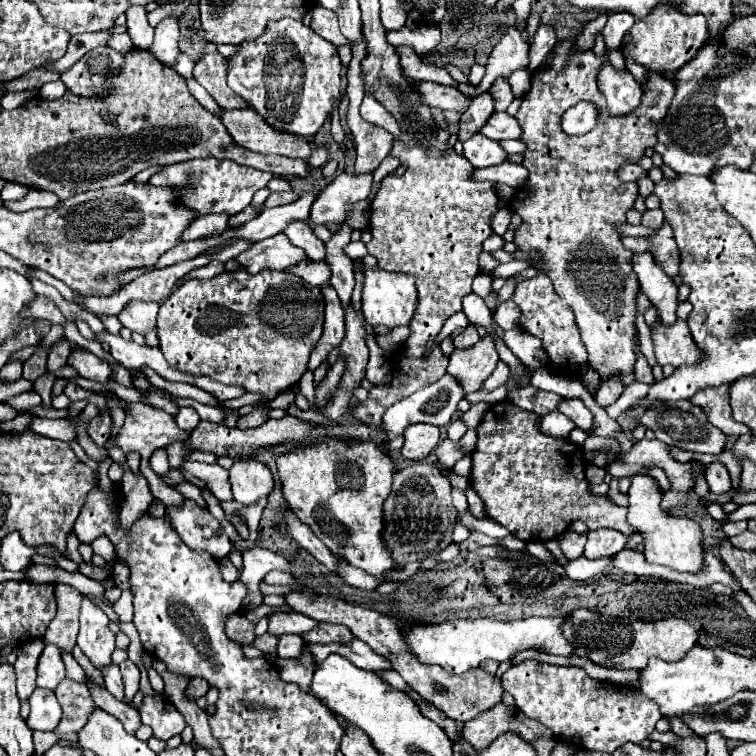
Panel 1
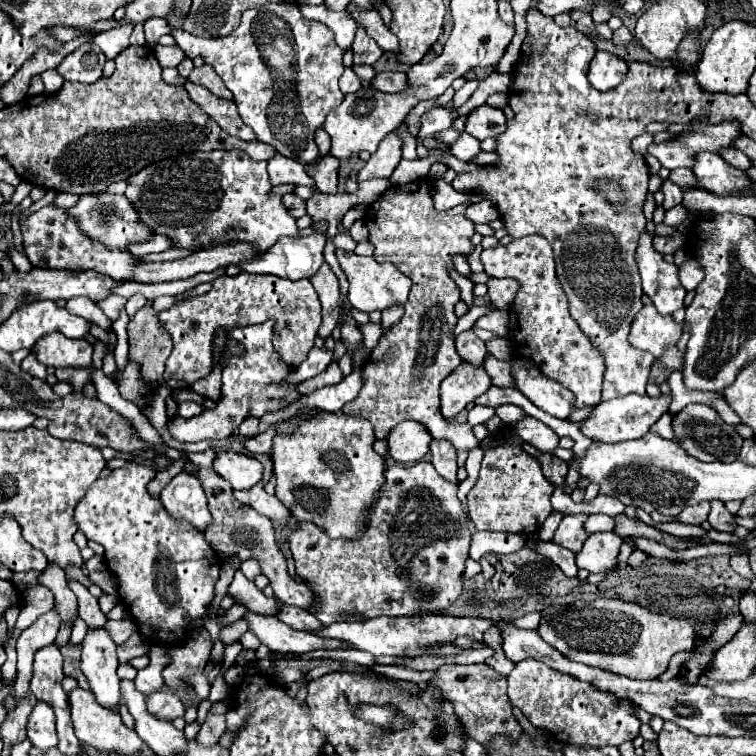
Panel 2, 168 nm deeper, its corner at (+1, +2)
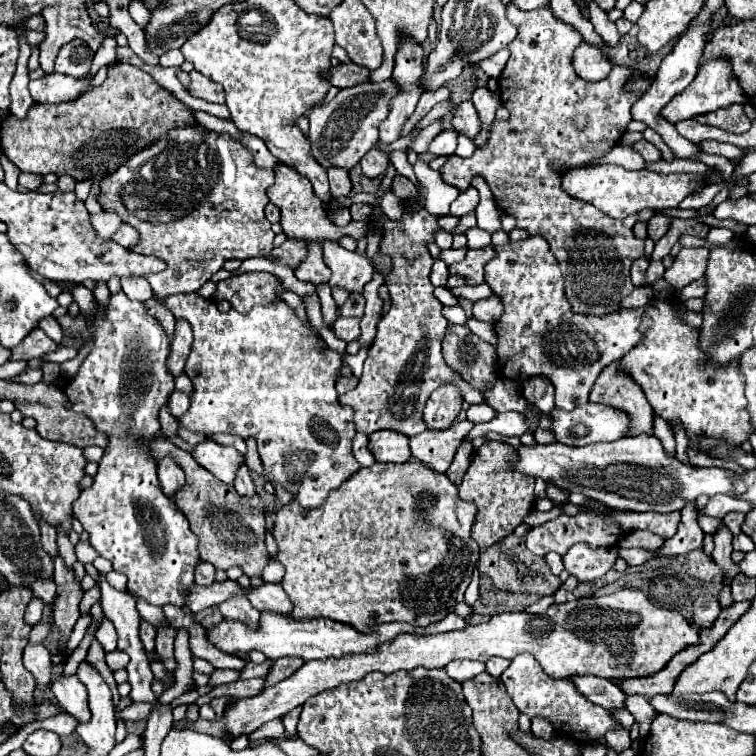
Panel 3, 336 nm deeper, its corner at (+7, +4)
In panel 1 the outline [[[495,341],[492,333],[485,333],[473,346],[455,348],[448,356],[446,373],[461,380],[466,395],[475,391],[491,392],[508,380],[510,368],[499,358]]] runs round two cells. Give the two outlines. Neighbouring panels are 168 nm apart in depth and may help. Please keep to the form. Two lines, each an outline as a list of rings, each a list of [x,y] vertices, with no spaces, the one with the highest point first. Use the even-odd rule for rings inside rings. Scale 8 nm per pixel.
[[[492,333],[480,336],[469,348],[455,348],[448,360],[446,373],[457,376],[464,385],[465,394],[480,391],[481,383],[492,374],[499,363],[499,354]]]
[[[499,359],[499,363],[493,369],[492,374],[481,383],[480,391],[491,392],[496,388],[503,387],[510,376],[509,374],[510,368]]]

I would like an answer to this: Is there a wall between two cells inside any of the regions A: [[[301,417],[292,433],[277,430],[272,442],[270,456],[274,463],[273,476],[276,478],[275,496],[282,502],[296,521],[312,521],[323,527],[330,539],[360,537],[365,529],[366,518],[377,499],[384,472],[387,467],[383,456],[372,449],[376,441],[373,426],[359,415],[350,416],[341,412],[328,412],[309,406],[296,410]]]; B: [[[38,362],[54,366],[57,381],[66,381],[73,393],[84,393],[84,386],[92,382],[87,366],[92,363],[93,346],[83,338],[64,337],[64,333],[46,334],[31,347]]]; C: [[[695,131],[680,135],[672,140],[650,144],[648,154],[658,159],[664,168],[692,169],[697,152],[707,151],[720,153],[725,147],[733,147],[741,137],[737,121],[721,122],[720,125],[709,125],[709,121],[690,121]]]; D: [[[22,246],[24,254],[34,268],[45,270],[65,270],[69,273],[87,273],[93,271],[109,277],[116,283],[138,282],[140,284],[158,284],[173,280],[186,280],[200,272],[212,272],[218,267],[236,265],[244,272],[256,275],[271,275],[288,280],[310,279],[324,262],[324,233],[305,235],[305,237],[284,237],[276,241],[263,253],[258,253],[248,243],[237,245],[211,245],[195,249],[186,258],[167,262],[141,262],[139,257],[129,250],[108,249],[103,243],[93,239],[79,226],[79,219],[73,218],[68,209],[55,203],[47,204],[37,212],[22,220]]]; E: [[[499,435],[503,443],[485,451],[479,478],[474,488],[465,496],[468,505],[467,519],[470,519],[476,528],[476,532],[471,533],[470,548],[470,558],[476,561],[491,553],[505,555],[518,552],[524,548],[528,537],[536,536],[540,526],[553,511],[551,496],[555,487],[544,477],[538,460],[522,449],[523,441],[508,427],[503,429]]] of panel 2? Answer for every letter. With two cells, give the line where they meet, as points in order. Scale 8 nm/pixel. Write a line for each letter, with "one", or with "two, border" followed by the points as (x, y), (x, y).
A: one
B: two, border (56, 368), (69, 366), (86, 368)
C: one
D: two, border (259, 253), (257, 256), (243, 261), (239, 267)
E: two, border (476, 531), (497, 530), (501, 532), (524, 533), (528, 536)

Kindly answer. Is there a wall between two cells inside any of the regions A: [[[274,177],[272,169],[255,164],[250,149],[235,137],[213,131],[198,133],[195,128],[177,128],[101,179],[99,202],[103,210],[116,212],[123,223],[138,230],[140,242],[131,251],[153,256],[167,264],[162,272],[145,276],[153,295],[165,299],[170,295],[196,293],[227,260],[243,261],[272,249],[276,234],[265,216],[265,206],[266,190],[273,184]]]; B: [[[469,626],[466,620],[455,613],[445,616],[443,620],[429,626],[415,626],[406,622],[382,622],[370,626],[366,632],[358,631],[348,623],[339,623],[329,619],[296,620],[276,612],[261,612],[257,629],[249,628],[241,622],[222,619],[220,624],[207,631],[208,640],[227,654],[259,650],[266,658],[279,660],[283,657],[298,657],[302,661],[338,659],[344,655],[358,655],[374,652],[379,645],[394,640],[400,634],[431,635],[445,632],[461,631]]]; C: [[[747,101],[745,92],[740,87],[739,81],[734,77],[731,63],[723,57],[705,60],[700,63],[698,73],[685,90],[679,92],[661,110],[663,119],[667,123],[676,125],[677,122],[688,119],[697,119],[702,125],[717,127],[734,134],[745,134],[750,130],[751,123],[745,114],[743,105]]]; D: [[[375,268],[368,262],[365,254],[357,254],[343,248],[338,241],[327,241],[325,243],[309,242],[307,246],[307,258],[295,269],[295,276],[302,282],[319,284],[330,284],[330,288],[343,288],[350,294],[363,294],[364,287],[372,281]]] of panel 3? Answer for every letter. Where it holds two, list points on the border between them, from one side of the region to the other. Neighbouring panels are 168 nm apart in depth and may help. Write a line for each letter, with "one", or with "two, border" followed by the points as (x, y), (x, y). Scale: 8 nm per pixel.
A: one
B: one
C: two, border (742, 105), (734, 103), (726, 107), (719, 107), (706, 114), (700, 114), (696, 118)
D: two, border (323, 243), (321, 246), (323, 261), (330, 270), (328, 282)

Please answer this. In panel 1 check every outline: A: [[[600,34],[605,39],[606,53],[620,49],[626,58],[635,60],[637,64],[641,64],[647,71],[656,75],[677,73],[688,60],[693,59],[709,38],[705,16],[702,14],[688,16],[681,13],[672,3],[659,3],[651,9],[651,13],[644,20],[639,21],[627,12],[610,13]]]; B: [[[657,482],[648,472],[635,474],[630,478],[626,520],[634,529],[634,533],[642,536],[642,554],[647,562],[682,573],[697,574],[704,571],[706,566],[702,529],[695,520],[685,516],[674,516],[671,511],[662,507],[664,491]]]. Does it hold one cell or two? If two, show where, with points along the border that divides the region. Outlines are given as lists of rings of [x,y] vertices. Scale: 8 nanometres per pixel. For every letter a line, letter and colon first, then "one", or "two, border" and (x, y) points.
A: two, border (635, 20), (624, 34), (620, 48)
B: one

